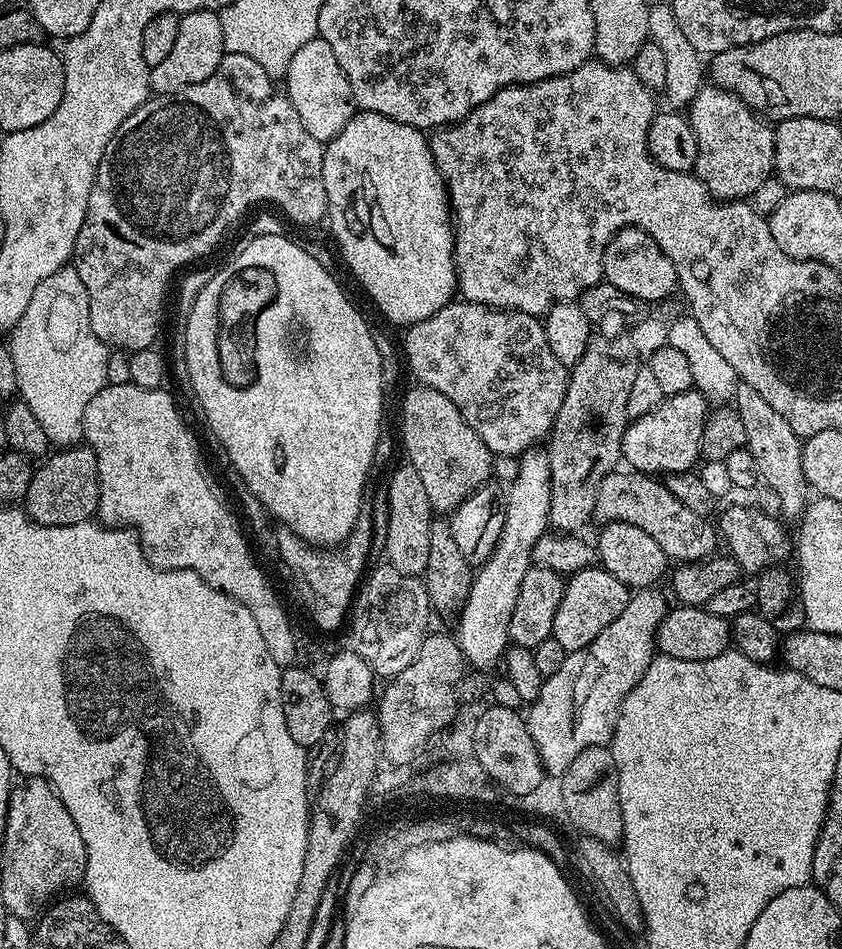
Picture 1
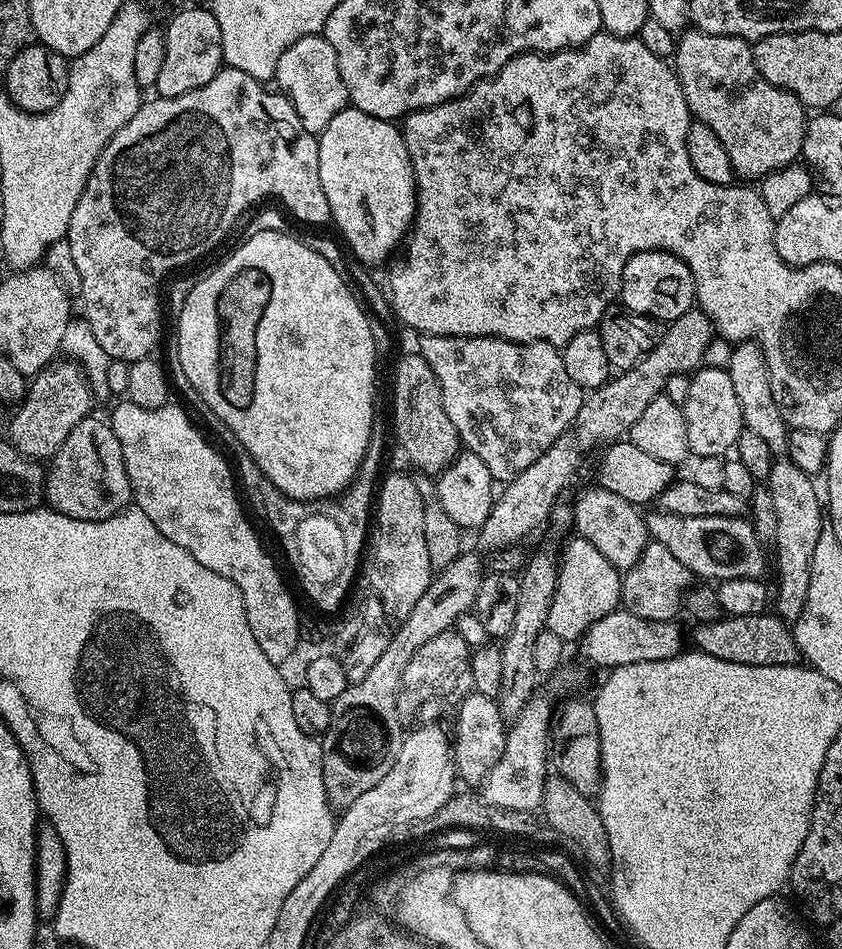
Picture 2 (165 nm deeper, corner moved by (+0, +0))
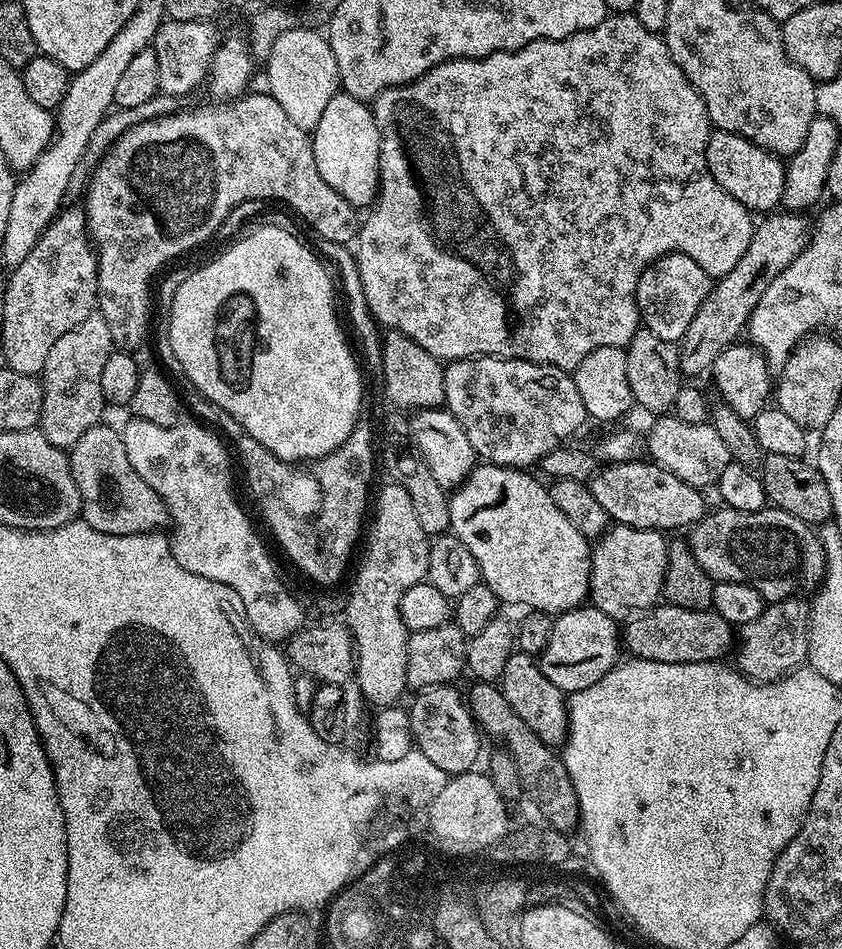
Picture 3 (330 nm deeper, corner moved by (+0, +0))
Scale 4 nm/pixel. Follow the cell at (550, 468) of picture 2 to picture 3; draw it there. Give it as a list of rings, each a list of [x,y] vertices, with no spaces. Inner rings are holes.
[[[776,210],[765,215],[764,220],[752,229],[750,246],[746,246],[746,254],[738,258],[734,270],[730,274],[719,277],[713,283],[708,297],[698,306],[698,314],[690,322],[682,341],[680,352],[680,370],[685,377],[696,378],[711,369],[713,362],[731,344],[741,339],[742,333],[748,327],[748,319],[753,310],[758,306],[762,294],[766,294],[766,286],[790,266],[790,262],[802,254],[804,247],[808,245],[810,235],[810,220],[807,215]]]

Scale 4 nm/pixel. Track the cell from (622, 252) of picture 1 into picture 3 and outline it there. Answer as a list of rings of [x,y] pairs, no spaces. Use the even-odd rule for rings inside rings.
[[[669,252],[668,255],[651,261],[638,278],[634,308],[638,316],[640,311],[639,319],[643,327],[658,334],[658,338],[680,342],[683,341],[694,314],[698,314],[698,306],[702,306],[712,286],[713,281],[706,270],[702,270],[694,258],[683,256],[680,252]]]

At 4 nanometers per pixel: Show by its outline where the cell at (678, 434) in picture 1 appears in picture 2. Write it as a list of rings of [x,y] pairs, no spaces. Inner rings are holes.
[[[701,366],[691,373],[690,394],[682,406],[688,435],[688,451],[696,458],[723,457],[731,453],[740,433],[745,429],[742,406],[738,406],[738,394],[734,394],[734,382],[730,382],[730,374],[720,366],[708,367]]]

